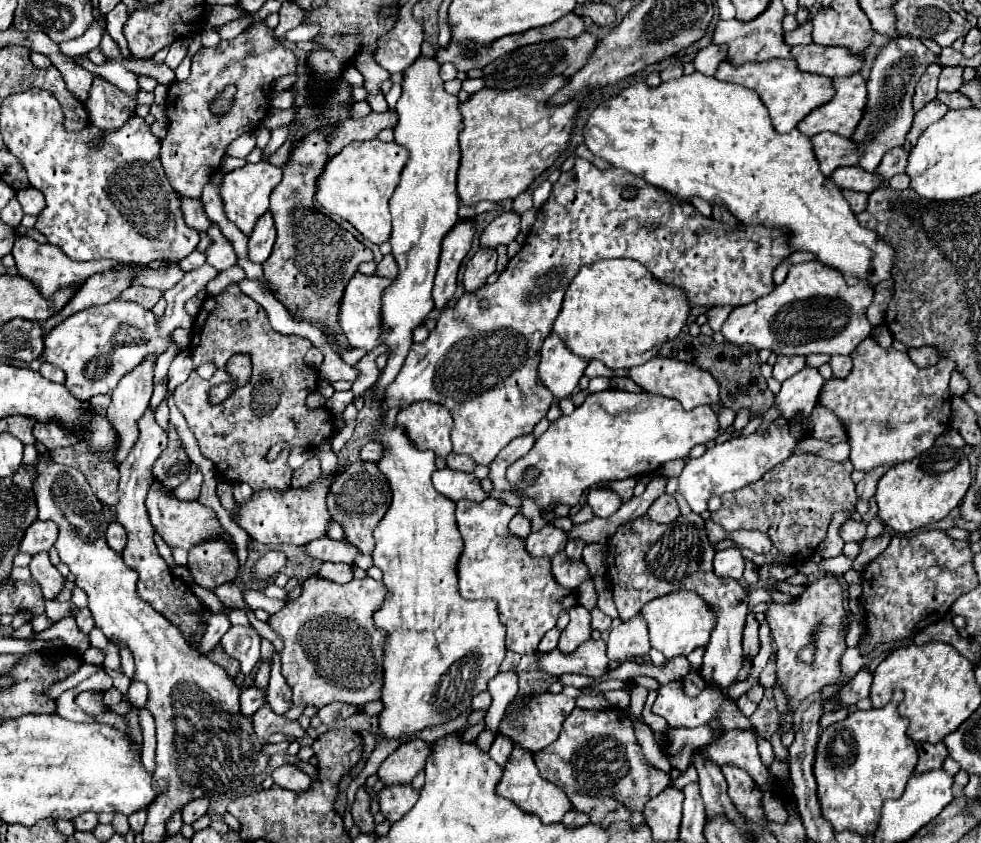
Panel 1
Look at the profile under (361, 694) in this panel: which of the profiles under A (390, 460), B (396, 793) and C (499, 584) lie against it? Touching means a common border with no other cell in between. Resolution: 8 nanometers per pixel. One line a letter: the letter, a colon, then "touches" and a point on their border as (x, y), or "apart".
A: touches (386, 636)
B: apart
C: apart

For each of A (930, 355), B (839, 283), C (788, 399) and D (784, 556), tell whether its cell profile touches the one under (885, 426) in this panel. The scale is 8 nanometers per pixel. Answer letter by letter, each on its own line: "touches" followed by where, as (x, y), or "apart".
A: touches (922, 366)
B: touches (858, 344)
C: touches (820, 391)
D: touches (852, 464)

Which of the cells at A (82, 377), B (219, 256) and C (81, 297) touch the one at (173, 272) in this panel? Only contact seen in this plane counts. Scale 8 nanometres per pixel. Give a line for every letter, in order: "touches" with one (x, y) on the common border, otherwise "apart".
A: touches (176, 283)
B: apart
C: touches (135, 277)

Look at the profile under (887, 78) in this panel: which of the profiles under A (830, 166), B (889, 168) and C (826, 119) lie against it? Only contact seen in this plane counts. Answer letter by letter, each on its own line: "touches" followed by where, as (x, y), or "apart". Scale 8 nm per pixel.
A: touches (858, 149)
B: touches (884, 154)
C: touches (864, 110)

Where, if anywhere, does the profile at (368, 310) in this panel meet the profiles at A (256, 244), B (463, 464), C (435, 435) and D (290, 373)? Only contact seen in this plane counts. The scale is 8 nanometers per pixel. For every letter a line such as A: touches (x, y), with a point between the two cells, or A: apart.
A: apart
B: apart
C: apart
D: apart

